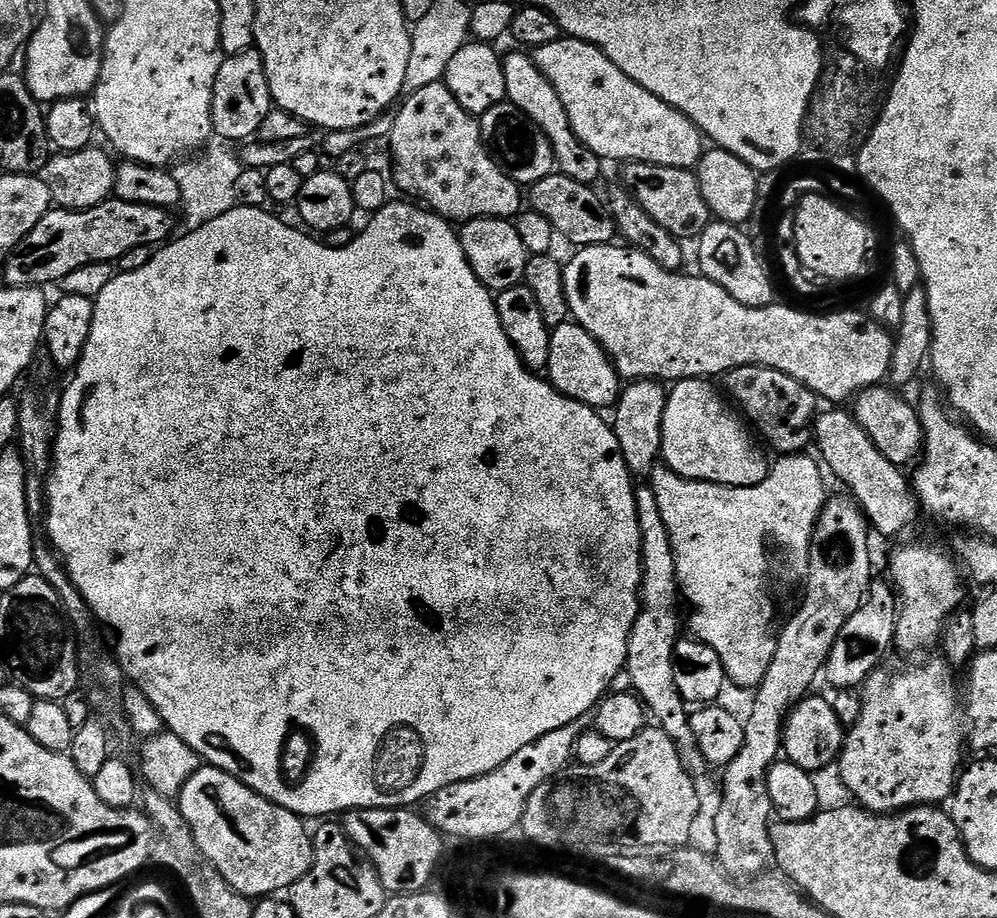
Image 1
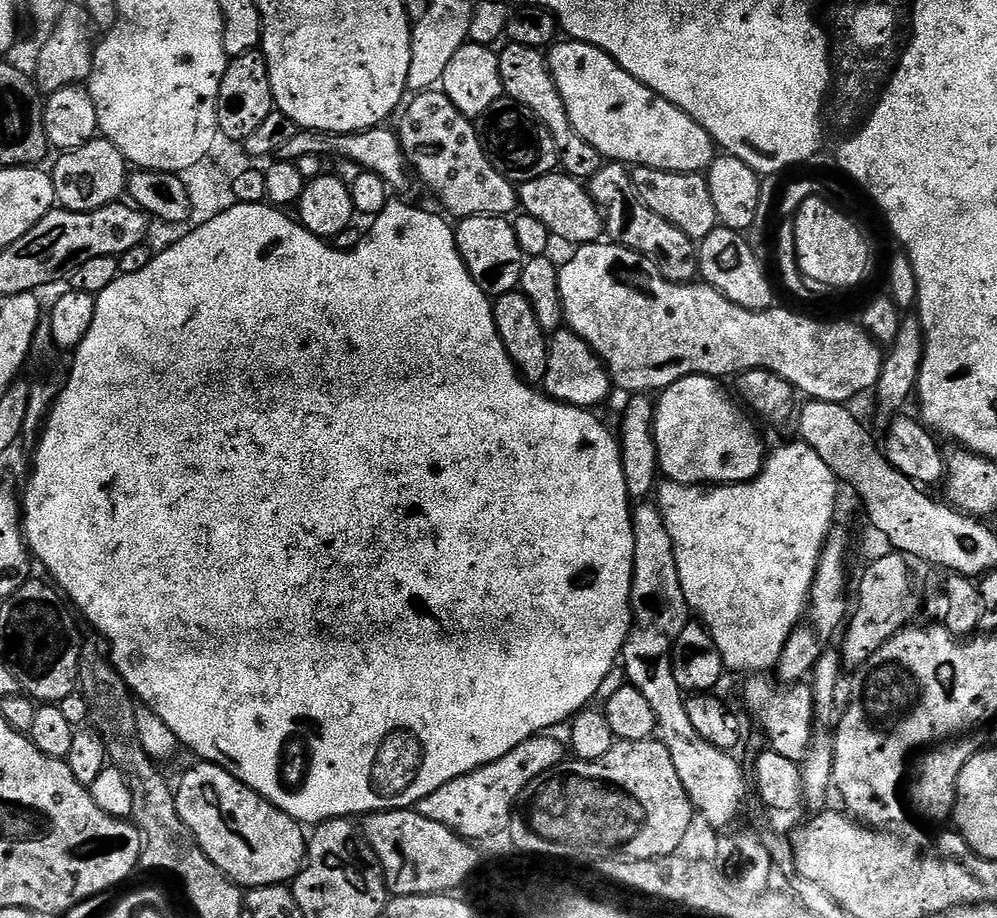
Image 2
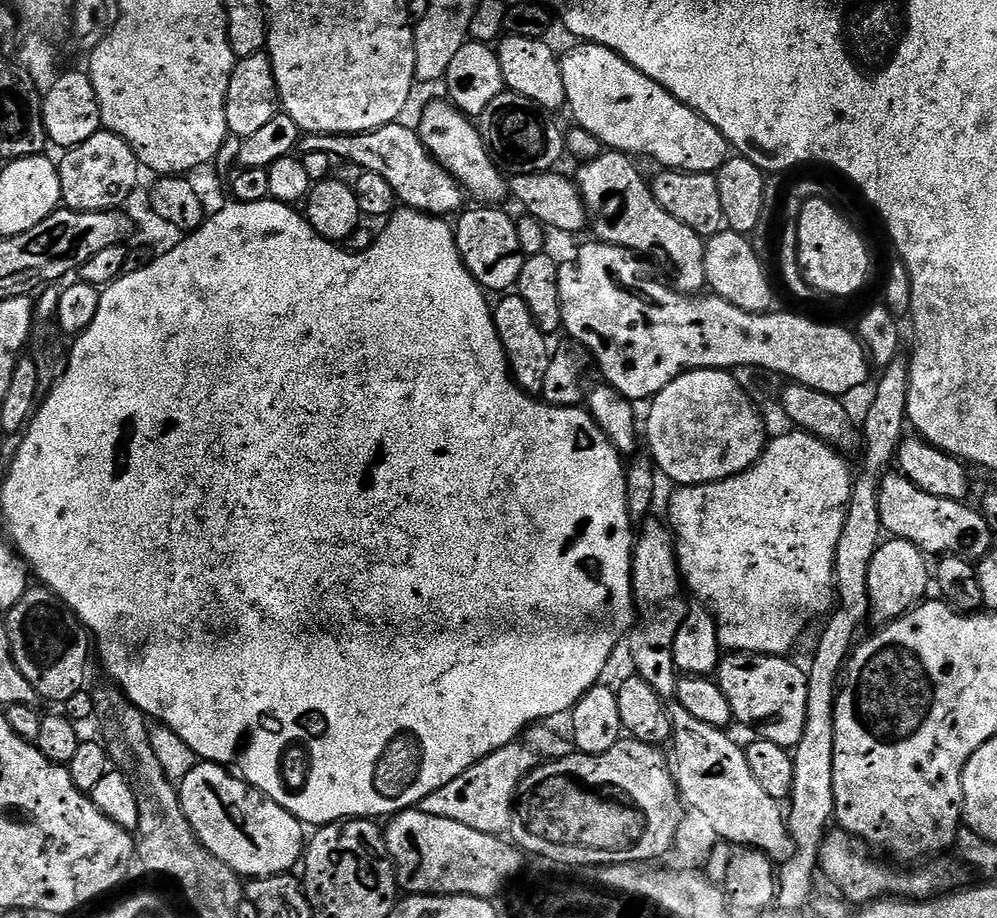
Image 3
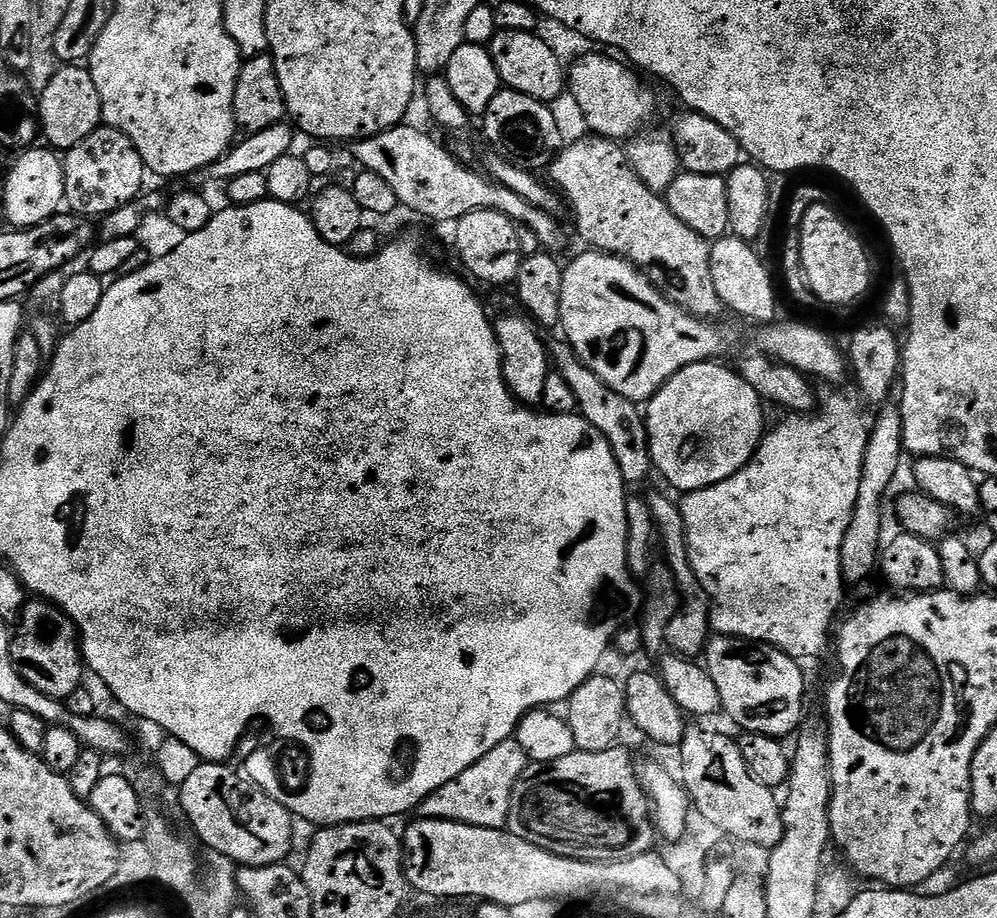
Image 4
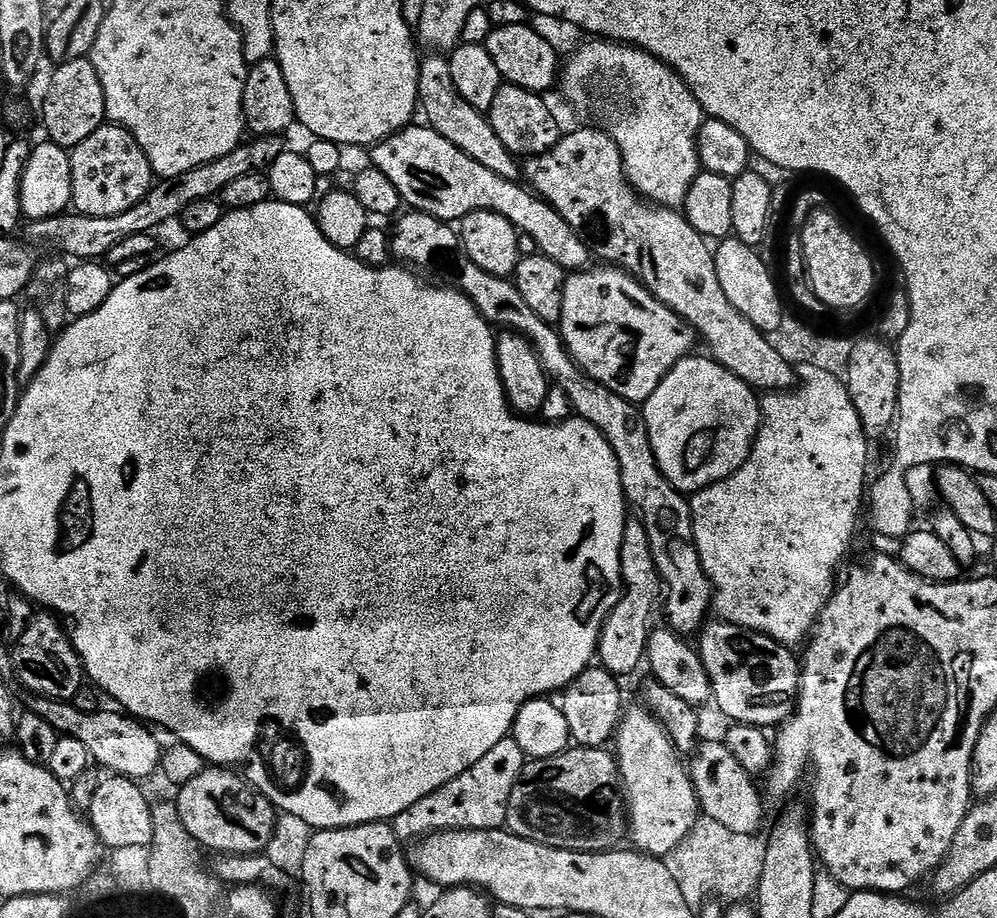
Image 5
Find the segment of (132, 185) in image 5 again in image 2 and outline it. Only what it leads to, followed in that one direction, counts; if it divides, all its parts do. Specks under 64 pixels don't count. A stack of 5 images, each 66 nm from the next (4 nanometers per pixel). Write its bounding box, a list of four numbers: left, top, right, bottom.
[50,138,130,212]

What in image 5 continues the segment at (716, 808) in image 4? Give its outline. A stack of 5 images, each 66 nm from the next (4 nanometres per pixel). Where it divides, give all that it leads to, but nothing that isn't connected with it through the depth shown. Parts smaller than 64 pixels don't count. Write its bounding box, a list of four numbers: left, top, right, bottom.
[688,741,764,835]

